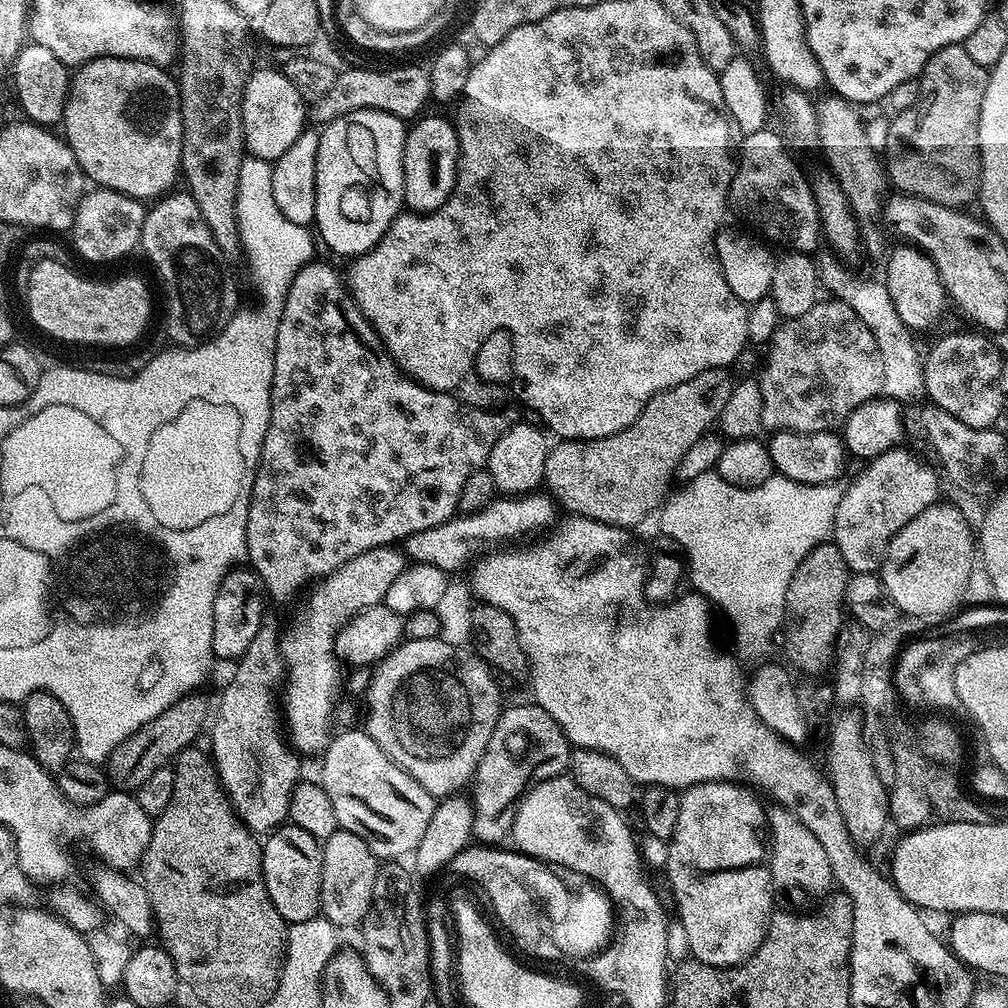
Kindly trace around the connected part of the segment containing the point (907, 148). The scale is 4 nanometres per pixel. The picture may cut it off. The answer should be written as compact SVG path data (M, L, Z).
M963 44L942 46L926 62L918 79L920 97L910 110L902 110L891 117L888 137L884 140L882 160L886 165L886 176L897 193L906 196L920 196L947 208L963 209L980 195L980 139L978 126L982 114L982 98L986 98L989 69L978 66Z

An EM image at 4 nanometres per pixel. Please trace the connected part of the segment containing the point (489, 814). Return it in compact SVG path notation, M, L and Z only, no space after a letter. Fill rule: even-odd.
M529 702L529 704L516 704L513 708L505 707L500 713L494 734L486 746L486 754L482 762L476 768L476 774L471 781L472 796L470 803L472 805L472 833L481 845L496 846L499 845L503 836L507 837L512 830L512 823L516 820L516 812L520 809L520 801L528 795L531 784L541 784L555 776L565 775L568 766L568 757L570 755L570 745L564 732L542 710L539 704Z

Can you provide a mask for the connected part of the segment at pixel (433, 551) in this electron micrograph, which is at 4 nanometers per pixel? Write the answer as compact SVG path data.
M525 494L519 498L497 498L490 506L486 506L473 516L457 515L445 524L434 526L430 530L422 530L410 534L402 542L402 552L409 561L418 564L433 564L452 574L460 567L472 552L472 544L479 540L498 540L528 532L531 528L538 528L552 516L554 504L547 495Z

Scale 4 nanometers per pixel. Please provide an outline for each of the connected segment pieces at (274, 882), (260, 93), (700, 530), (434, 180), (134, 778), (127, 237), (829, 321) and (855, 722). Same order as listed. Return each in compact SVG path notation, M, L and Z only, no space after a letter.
M288 822L275 829L263 841L262 851L266 890L284 921L291 925L319 917L321 915L322 854L324 853L321 841L306 834L306 830L302 830L298 825Z
M257 67L244 86L244 97L240 102L240 121L244 131L244 147L255 159L274 162L299 138L306 128L306 100L284 76L283 71Z
M713 470L685 481L679 487L659 509L659 531L675 541L686 557L690 580L692 576L692 584L696 587L693 589L728 615L733 630L742 639L768 640L775 632L777 635L786 619L784 607L790 578L794 578L794 570L798 570L802 558L831 537L834 514L838 510L838 502L842 502L845 485L840 482L796 483L793 479L774 474L762 486L739 488L731 486Z
M424 114L413 124L404 138L404 202L411 211L423 214L438 210L448 201L456 184L460 143L451 119Z
M189 694L184 696L166 709L158 718L146 722L134 734L130 734L108 755L106 761L106 775L108 783L113 789L123 790L129 794L135 793L137 788L154 774L154 770L167 768L175 761L176 757L185 748L191 748L197 743L196 735L205 728L210 720L210 708L200 697L200 694Z
M93 187L85 191L76 207L76 216L72 220L70 235L71 247L84 260L93 260L96 264L104 264L107 260L116 260L127 252L137 251L146 208L134 196L115 192L113 188Z
M839 298L818 302L806 314L793 320L784 320L774 330L766 345L768 357L764 373L758 376L762 390L762 422L769 433L778 432L836 432L866 402L883 393L882 354L872 328L854 314L850 305Z
M859 711L844 712L832 724L832 733L828 736L828 768L826 775L832 784L834 798L838 798L838 810L842 810L842 818L846 818L846 830L850 830L852 839L857 842L876 840L884 827L889 827L888 794L884 789L884 781L876 773L876 760L871 756L870 745L864 735L864 717Z

